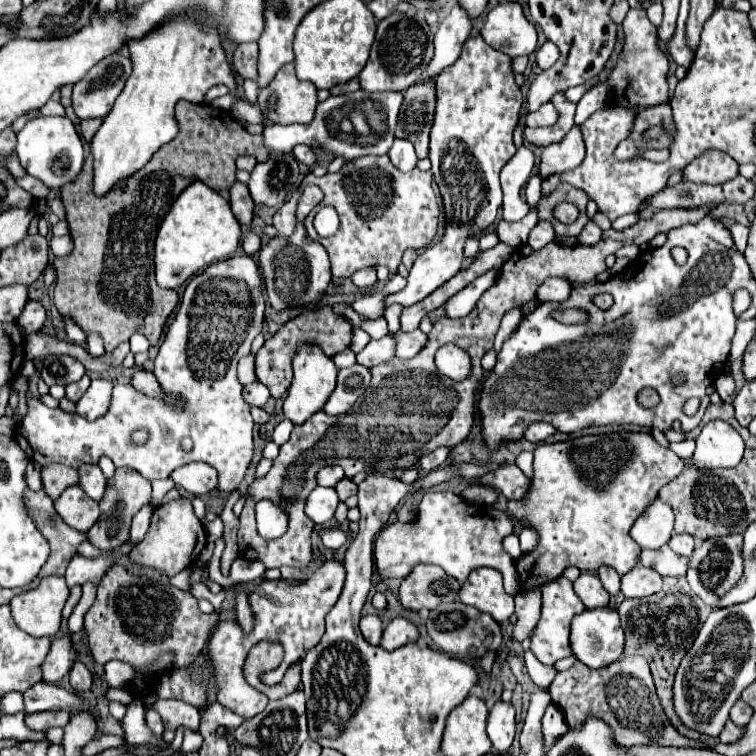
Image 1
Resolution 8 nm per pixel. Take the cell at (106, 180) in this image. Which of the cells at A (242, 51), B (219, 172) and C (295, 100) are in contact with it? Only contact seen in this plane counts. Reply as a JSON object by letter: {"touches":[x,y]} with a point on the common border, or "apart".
{"A":{"touches":[232,66]},"B":{"touches":[150,158]},"C":{"touches":[261,112]}}

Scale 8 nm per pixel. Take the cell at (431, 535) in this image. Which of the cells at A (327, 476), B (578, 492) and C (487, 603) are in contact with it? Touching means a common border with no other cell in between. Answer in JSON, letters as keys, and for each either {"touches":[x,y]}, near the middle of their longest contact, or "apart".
{"A":"apart","B":{"touches":[517,574]},"C":{"touches":[499,574]}}

